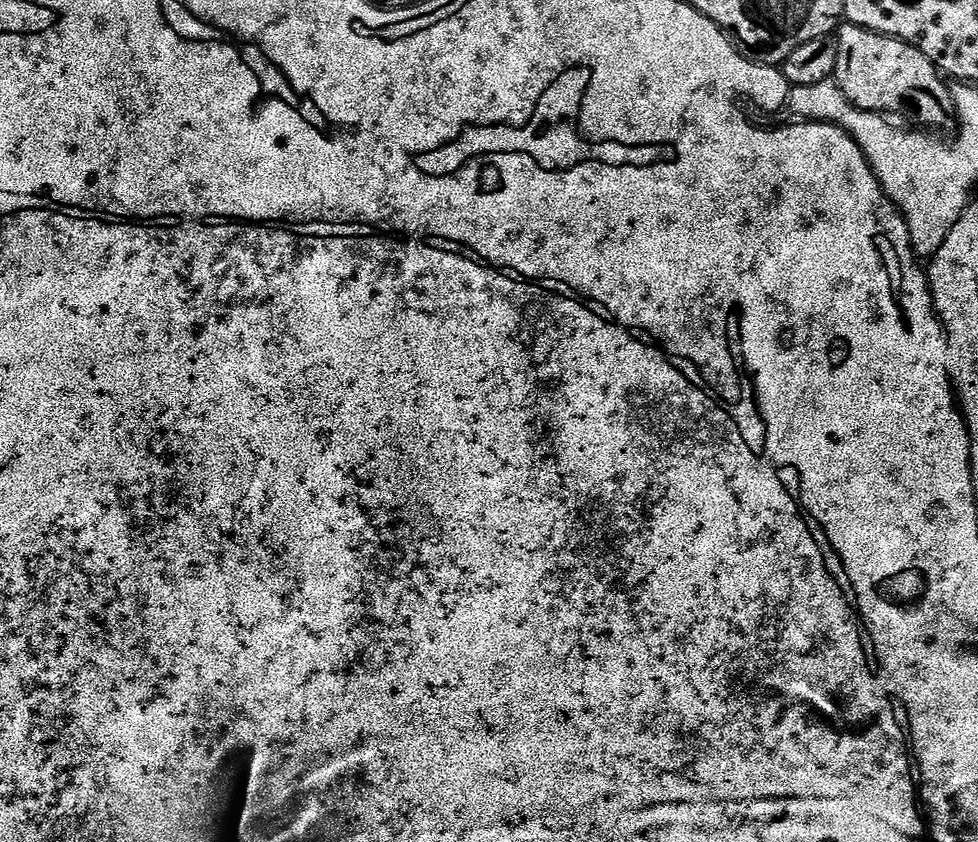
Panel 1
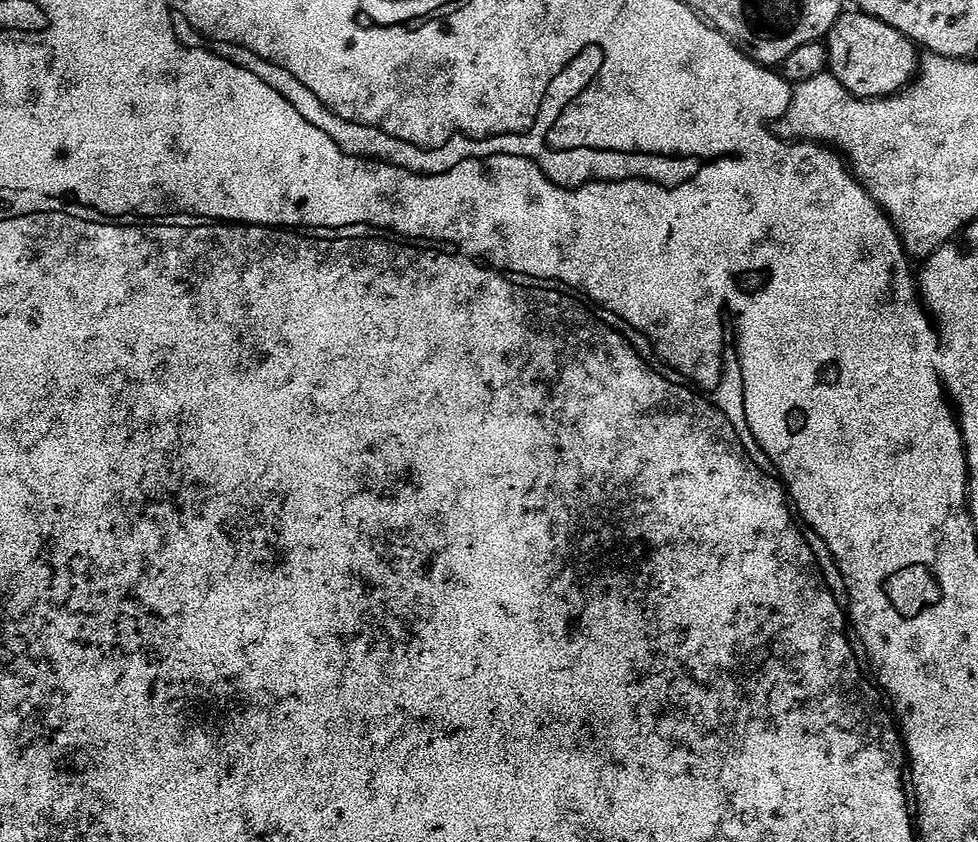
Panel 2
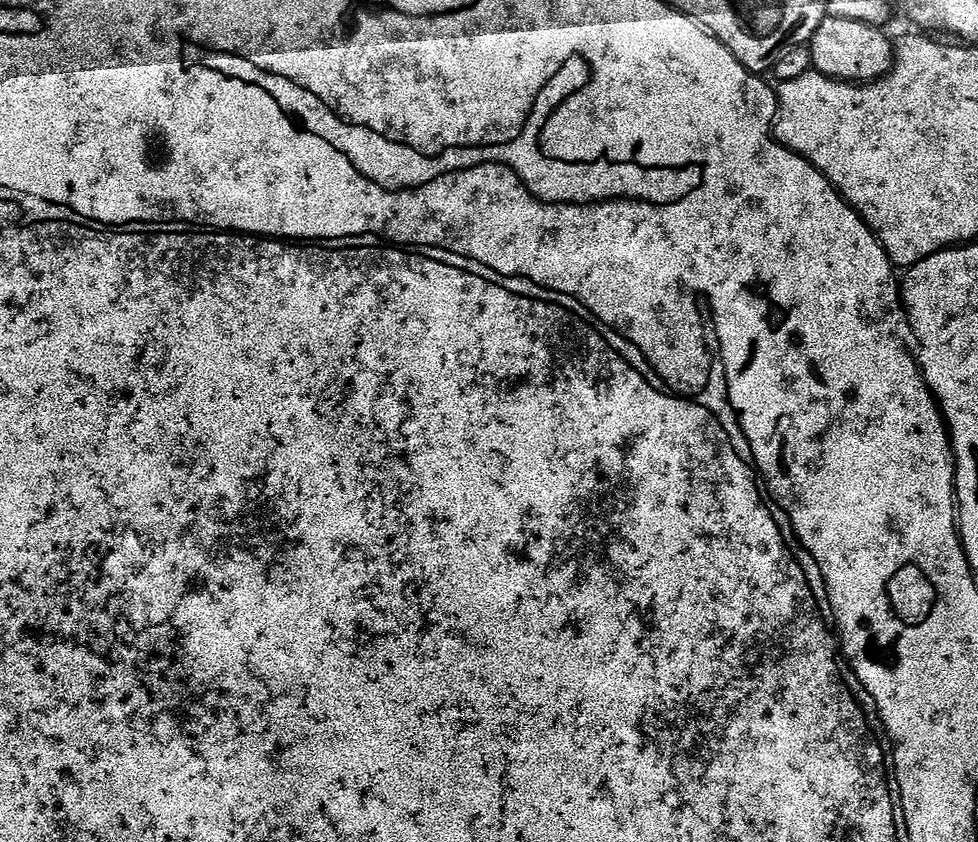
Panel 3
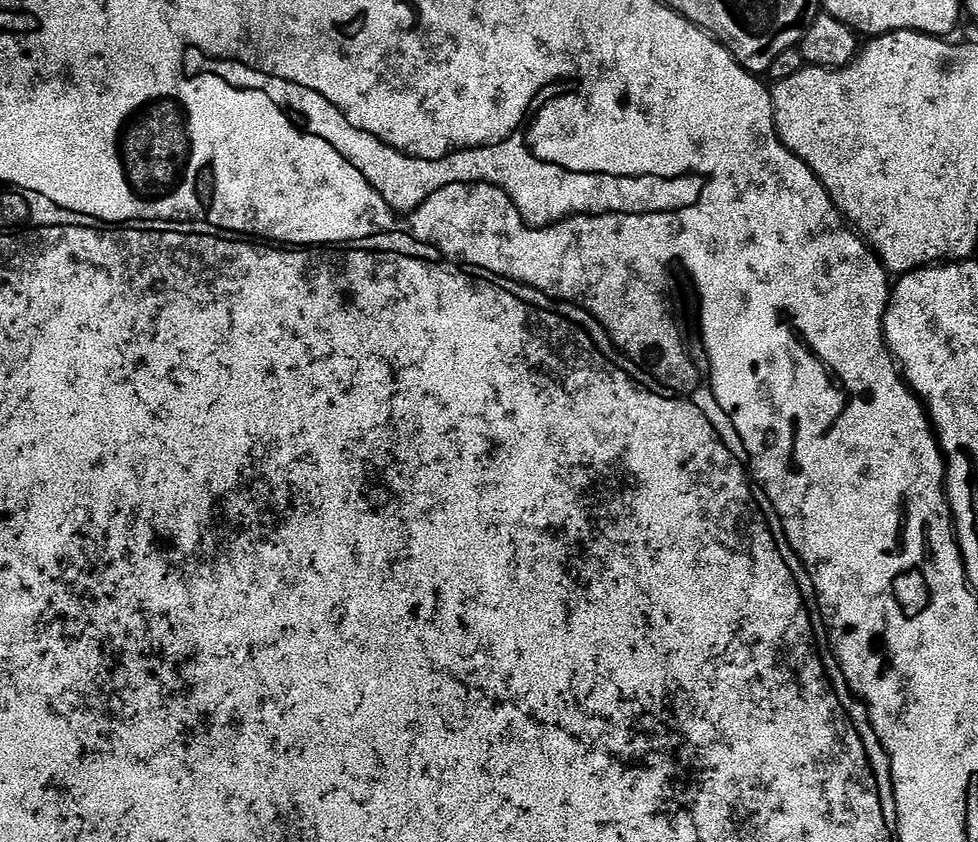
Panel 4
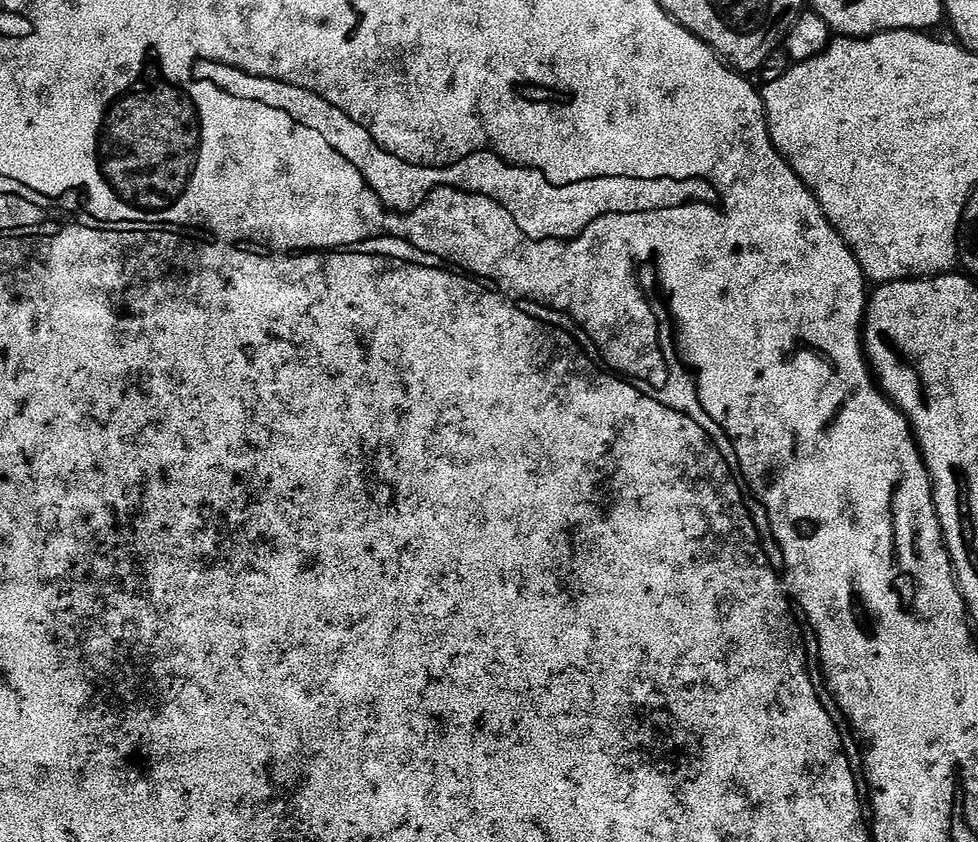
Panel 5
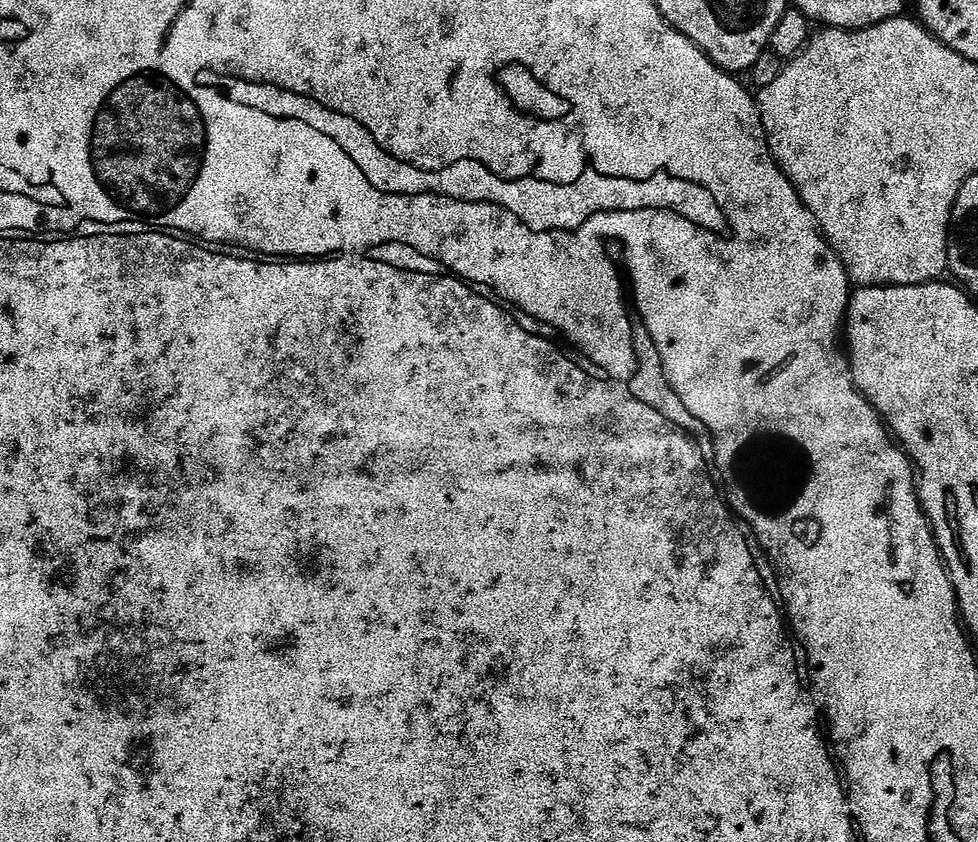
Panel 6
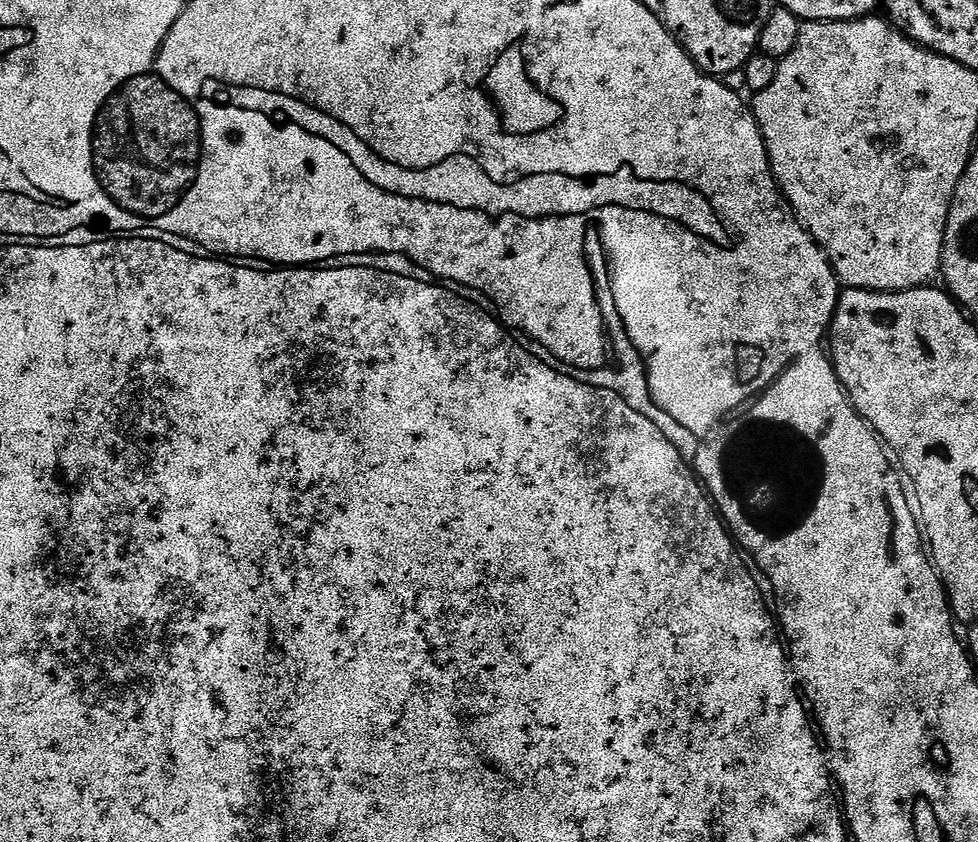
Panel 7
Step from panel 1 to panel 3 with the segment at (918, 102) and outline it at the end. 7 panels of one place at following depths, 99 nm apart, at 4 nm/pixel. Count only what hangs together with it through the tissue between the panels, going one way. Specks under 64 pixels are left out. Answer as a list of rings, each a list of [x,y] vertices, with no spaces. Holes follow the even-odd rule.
[[[825,16],[810,41],[813,69],[823,76],[845,80],[848,84],[880,80],[892,71],[894,63],[894,40],[884,31],[883,27],[874,24],[854,22],[854,18]]]

